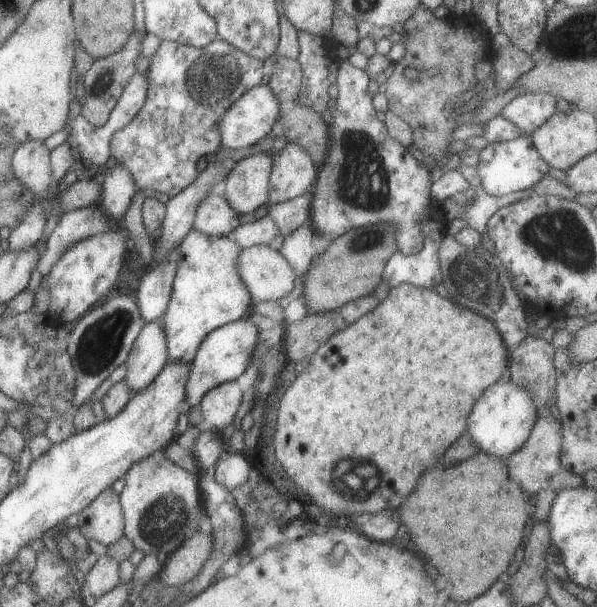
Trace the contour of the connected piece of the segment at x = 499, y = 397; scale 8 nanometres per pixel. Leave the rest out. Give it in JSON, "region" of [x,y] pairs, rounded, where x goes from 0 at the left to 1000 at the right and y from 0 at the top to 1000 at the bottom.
{"region":[[[834,624],[796,661],[777,712],[791,722],[801,743],[848,756],[878,733],[898,692],[899,677],[889,647],[871,633]]]}

